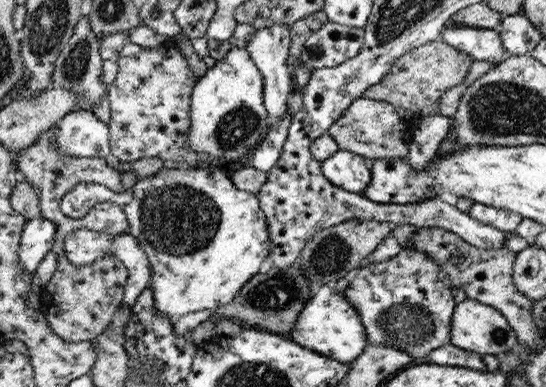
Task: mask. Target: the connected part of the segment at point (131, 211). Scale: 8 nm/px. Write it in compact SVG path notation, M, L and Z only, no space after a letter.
M207 165L196 169L163 168L152 177L138 179L129 189L120 193L100 184L76 185L63 197L62 211L68 217L79 219L99 202L112 201L120 205L128 219L128 232L136 236L151 260L150 289L154 293L154 308L159 316L176 322L188 314L199 313L200 310L214 312L216 308L232 302L271 254L270 223L258 195L234 186L219 168L213 170Z

